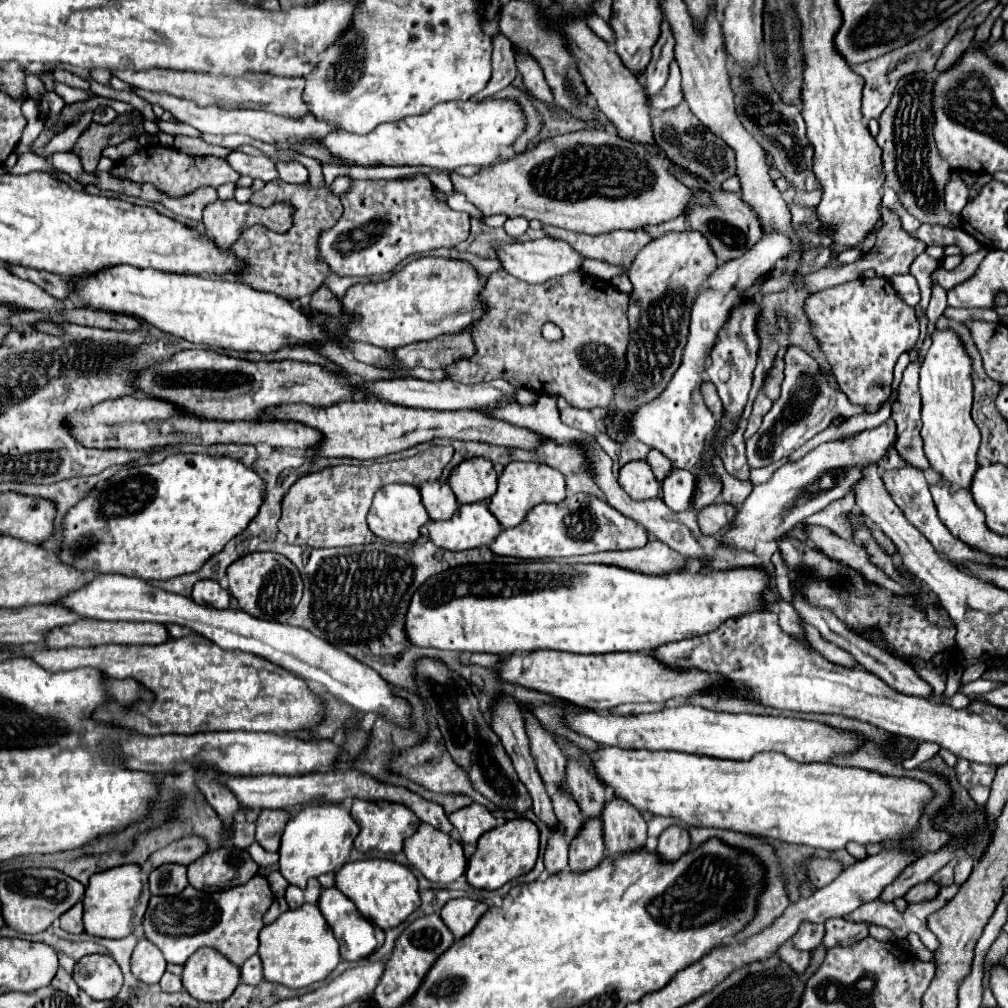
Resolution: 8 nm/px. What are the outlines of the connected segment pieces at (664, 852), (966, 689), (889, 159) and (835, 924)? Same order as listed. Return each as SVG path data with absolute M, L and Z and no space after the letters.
M671 826L659 836L659 844L657 844L655 854L661 862L675 862L687 852L689 852L689 834L687 834L687 830L679 828L679 826Z
M978 679L976 681L970 682L967 685L961 686L958 692L970 696L971 694L983 694L985 692L989 692L1002 686L1002 683L995 683L985 679Z
M909 74L899 80L889 106L883 110L879 118L879 136L877 144L883 150L883 170L885 170L885 186L895 188L899 192L899 202L905 210L927 224L951 226L957 228L961 218L951 214L945 208L945 184L951 176L951 166L941 158L935 138L933 138L933 84L935 80L929 74Z
M829 918L825 922L825 940L823 944L827 948L833 948L837 944L853 944L869 934L867 924L853 924L843 918Z

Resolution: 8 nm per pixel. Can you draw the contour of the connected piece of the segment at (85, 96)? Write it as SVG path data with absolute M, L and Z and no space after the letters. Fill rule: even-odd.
M55 81L54 91L62 97L66 104L71 104L80 101L86 101L90 98L95 98L95 94L91 91L84 91L80 89L74 89L66 84Z

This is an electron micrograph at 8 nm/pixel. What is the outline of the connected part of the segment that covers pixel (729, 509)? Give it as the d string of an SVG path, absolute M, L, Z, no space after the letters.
M725 502L705 506L697 514L701 532L705 536L717 536L717 532L721 532L721 528L725 528L725 524L729 524L729 520L733 520L733 512L737 512L737 510Z

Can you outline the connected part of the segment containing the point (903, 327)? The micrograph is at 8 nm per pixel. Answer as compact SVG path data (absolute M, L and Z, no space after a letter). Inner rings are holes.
M857 278L827 290L813 294L807 300L807 316L813 322L813 334L817 336L827 360L833 366L833 376L837 378L839 390L847 394L853 404L861 404L867 412L877 412L879 404L891 396L893 368L903 352L909 352L919 338L919 322L915 308L907 306L893 290L887 278Z

